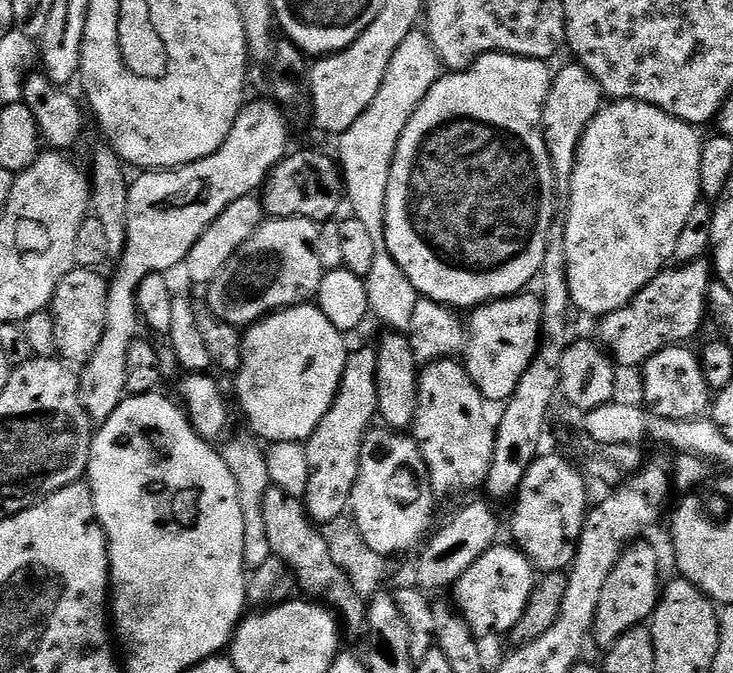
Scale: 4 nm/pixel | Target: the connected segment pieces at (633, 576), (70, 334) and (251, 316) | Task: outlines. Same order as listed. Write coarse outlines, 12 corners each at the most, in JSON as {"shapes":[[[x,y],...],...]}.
{"shapes":[[[624,549],[591,631],[603,646],[645,623],[659,600],[658,554]],[[73,268],[50,313],[56,351],[83,362],[106,326],[109,281]],[[268,218],[207,284],[244,330],[309,303],[320,224]]]}

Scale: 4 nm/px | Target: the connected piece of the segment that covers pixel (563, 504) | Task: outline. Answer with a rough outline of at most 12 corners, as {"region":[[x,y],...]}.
{"region":[[537,455],[514,493],[515,547],[564,572],[589,511],[571,459]]}

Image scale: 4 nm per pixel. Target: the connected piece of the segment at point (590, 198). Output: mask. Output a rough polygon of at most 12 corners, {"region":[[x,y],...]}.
{"region":[[601,107],[566,197],[571,303],[599,318],[673,259],[702,136]]}

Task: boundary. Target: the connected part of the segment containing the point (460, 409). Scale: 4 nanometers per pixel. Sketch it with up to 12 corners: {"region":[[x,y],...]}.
{"region":[[459,359],[419,369],[414,439],[437,497],[485,483],[496,429]]}

